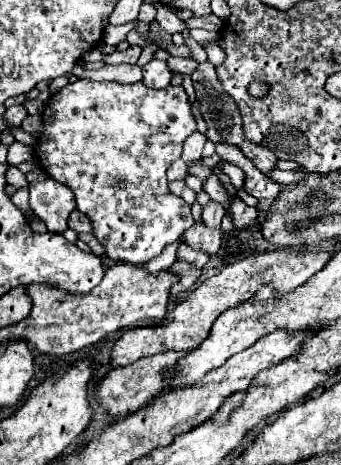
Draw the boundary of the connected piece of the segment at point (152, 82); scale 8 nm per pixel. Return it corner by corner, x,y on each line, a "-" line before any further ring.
150,60
144,68
144,78
142,82
148,86
148,88
166,88
170,86
170,80
172,80
172,72
168,70
168,64
164,60

